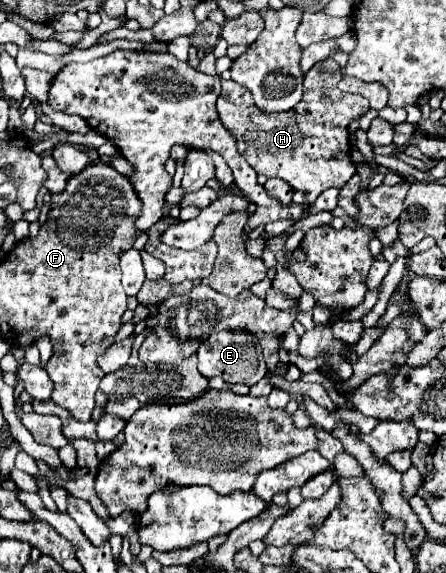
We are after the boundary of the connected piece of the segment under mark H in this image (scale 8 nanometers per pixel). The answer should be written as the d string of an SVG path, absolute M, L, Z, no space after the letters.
M331 58L317 62L303 82L301 102L287 112L261 112L251 98L251 92L233 80L221 78L221 94L217 98L217 112L225 128L237 138L239 152L267 178L281 178L293 186L293 202L313 204L327 188L341 188L355 174L351 162L349 124L369 110L367 98L359 94L345 94L337 88L341 80L339 64Z

